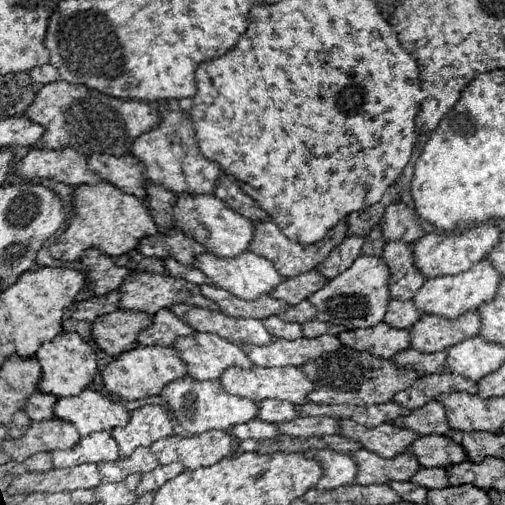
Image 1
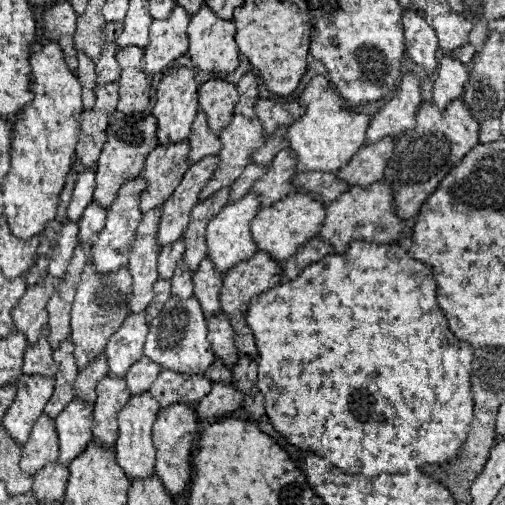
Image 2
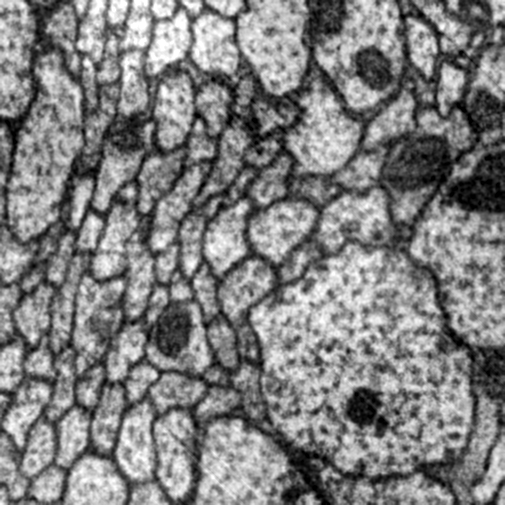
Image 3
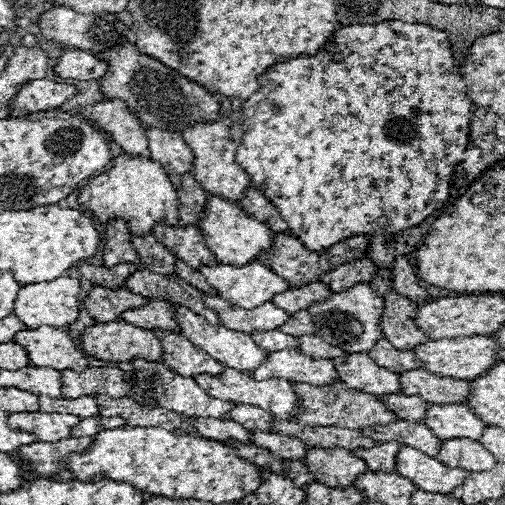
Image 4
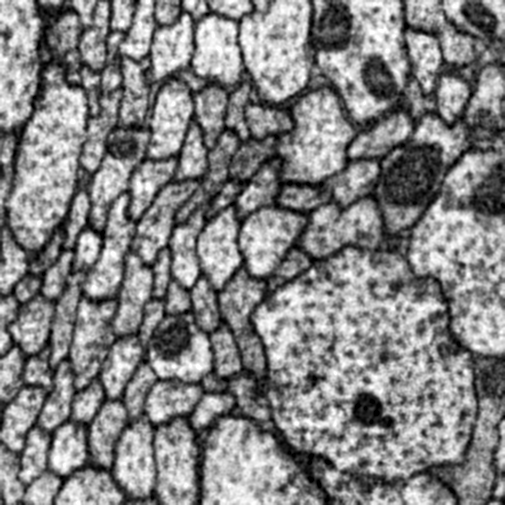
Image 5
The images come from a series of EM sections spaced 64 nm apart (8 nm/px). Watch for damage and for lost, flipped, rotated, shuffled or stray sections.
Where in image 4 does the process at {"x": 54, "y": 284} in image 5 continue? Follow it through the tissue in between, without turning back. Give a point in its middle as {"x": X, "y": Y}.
{"x": 288, "y": 447}

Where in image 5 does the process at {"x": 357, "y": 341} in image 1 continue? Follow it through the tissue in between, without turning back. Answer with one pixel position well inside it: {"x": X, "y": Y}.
{"x": 124, "y": 360}

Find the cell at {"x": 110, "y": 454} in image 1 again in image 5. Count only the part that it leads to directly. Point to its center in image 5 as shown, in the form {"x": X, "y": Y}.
{"x": 137, "y": 44}

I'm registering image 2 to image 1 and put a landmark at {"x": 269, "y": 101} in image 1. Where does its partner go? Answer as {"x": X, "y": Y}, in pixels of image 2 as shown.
{"x": 384, "y": 324}

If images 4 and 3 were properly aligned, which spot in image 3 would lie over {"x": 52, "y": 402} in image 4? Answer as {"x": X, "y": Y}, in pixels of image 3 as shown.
{"x": 116, "y": 43}

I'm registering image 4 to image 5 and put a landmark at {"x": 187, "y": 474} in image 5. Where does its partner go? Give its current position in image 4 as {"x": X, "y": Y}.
{"x": 478, "y": 304}

